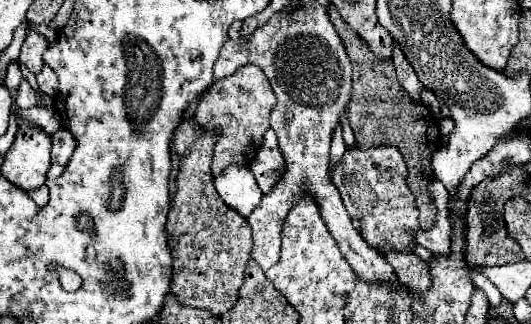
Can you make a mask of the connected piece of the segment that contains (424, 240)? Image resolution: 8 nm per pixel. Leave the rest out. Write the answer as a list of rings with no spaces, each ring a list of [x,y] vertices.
[[[435,199],[435,201],[439,201],[437,223],[429,231],[421,231],[417,235],[417,243],[435,255],[443,255],[451,253],[451,223],[447,219],[447,201],[445,199],[443,201]]]

